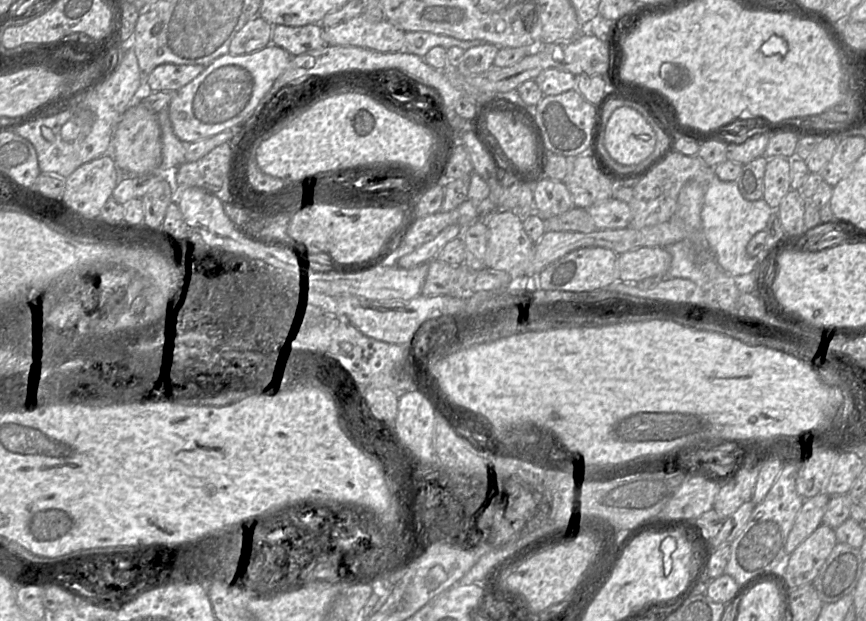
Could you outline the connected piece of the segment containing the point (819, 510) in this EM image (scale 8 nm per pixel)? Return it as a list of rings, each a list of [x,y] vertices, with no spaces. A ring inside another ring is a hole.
[[[825,492],[804,500],[785,544],[786,555],[790,555],[802,541],[822,524],[829,500],[830,496]]]

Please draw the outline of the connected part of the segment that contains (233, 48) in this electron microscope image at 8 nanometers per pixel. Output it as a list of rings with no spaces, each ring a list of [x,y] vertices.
[[[260,16],[249,20],[234,36],[229,46],[232,55],[249,54],[272,42],[273,25]]]

